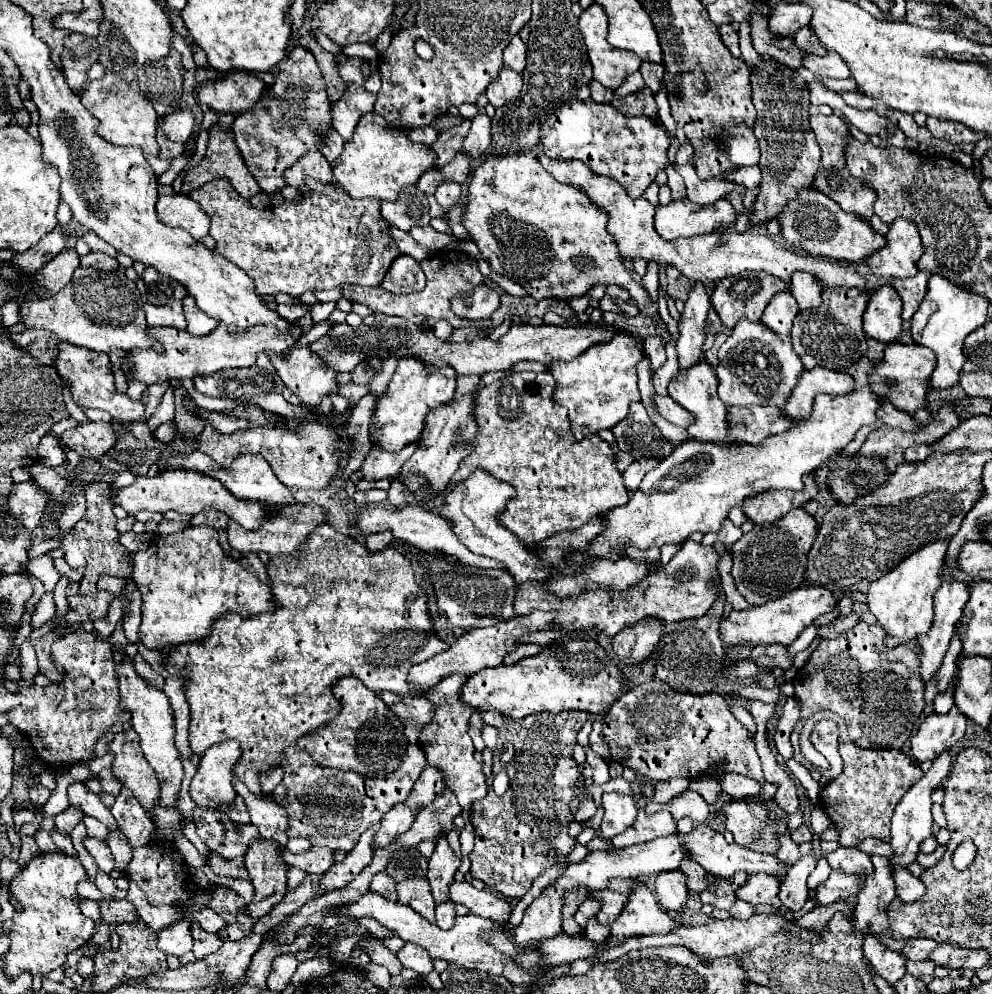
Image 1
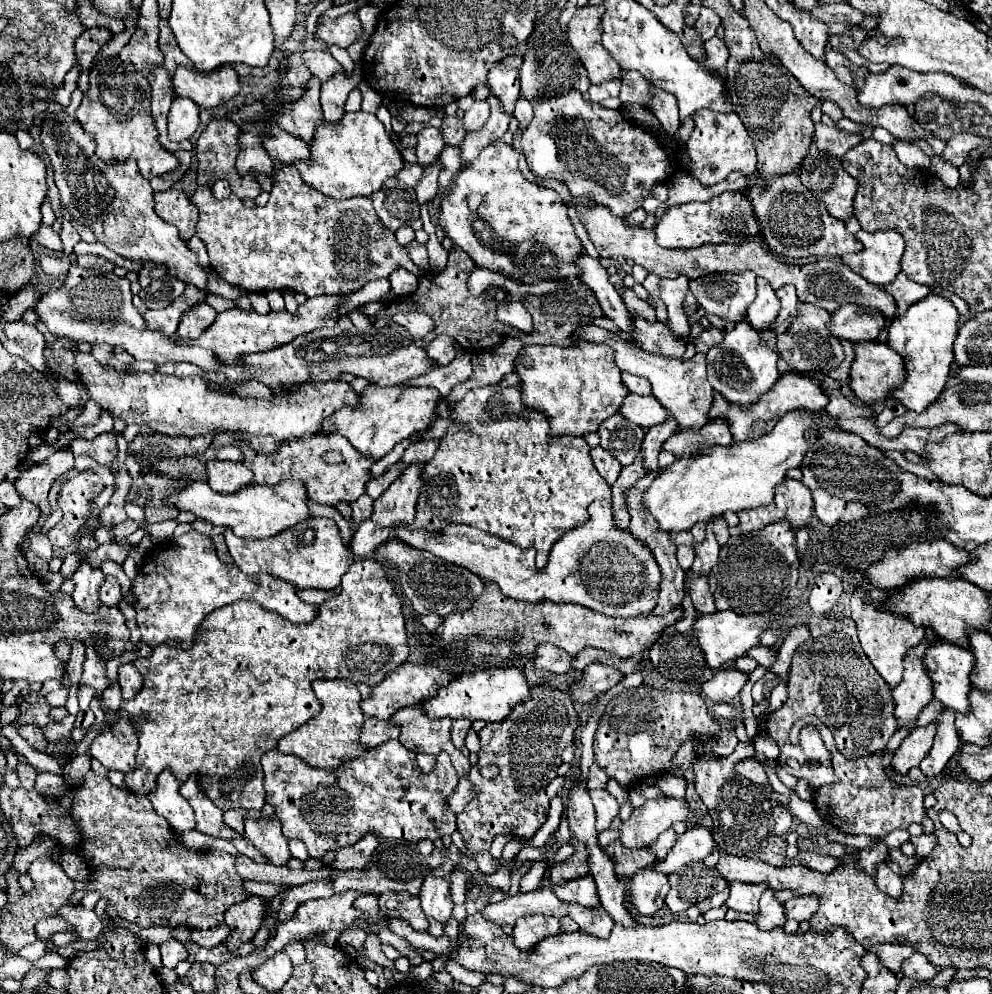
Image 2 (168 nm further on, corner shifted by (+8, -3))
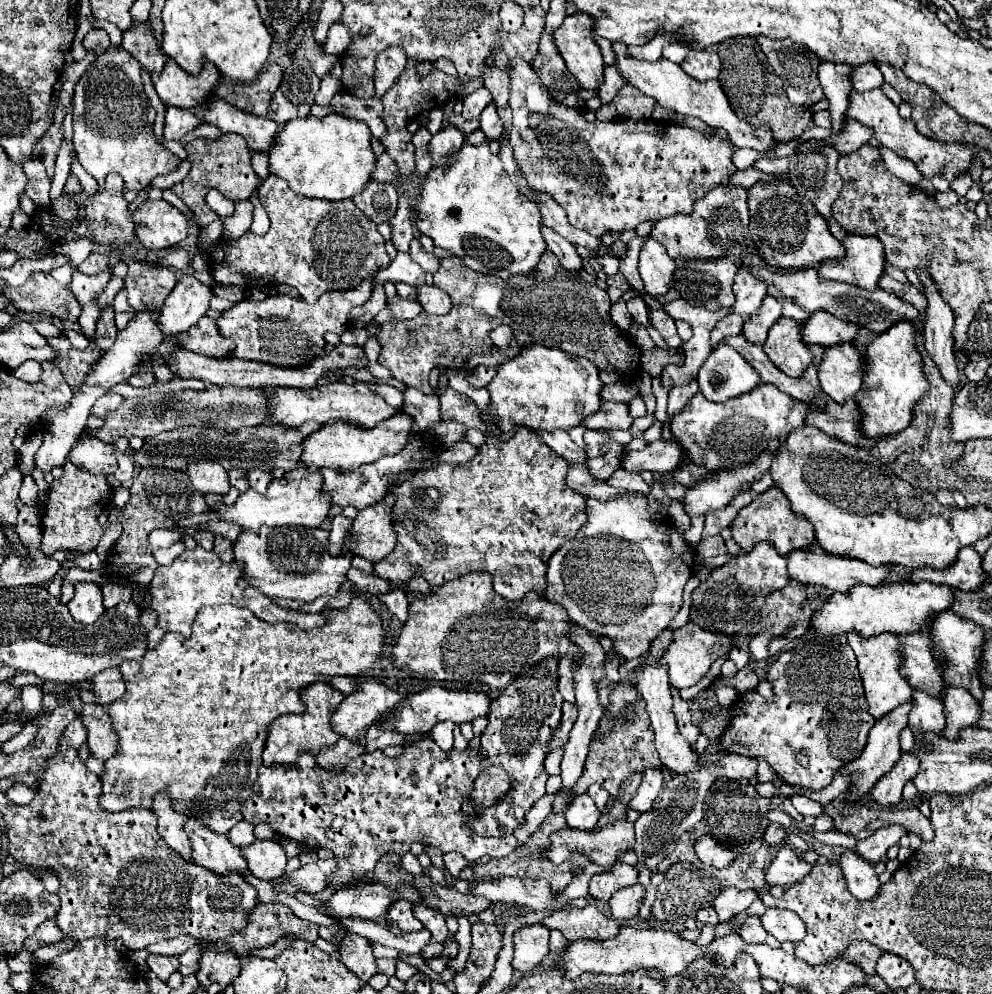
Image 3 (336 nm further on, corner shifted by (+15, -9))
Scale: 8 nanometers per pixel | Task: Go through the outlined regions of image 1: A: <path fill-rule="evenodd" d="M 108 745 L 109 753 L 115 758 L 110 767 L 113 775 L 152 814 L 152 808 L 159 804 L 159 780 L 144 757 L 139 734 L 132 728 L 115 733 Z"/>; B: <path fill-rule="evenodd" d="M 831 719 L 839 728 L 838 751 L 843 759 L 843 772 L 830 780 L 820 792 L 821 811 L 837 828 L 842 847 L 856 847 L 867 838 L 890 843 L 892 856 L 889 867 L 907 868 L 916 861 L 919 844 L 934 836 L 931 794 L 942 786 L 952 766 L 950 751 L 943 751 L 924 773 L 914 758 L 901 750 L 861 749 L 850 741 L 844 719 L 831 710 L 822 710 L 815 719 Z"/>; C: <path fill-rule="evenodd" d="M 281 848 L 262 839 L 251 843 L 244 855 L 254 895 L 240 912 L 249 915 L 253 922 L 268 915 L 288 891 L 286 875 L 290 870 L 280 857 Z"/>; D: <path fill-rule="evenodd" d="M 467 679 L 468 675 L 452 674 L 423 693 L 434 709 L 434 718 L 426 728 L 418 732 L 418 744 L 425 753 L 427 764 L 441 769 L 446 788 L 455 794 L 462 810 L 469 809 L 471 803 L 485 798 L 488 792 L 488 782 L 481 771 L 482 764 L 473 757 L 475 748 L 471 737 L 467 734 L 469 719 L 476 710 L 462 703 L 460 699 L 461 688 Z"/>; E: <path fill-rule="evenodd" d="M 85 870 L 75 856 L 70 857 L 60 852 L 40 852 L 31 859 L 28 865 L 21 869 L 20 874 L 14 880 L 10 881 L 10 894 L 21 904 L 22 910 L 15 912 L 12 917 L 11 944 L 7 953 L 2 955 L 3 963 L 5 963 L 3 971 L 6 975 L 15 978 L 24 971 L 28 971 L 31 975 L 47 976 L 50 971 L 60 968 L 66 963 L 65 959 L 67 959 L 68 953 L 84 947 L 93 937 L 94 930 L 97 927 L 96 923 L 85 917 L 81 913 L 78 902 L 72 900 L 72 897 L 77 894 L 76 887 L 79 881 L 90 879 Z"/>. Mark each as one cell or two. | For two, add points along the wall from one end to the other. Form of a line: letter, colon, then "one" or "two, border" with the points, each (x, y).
A: one
B: two, border (924, 773), (903, 794), (901, 800), (894, 808), (889, 826), (890, 842)
C: one
D: one
E: one

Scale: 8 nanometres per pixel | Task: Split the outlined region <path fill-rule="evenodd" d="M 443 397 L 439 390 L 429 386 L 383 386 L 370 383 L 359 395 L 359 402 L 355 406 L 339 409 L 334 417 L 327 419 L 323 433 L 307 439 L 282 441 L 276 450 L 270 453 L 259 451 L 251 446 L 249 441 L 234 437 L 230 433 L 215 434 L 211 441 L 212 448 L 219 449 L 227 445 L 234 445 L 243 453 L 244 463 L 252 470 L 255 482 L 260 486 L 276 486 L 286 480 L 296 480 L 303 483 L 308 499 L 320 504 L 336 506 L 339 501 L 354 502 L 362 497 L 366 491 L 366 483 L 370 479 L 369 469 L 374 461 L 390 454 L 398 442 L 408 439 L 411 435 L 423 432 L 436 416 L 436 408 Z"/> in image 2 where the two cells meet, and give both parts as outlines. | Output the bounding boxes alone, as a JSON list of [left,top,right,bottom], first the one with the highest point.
[[322,383,443,461],[211,432,374,506]]

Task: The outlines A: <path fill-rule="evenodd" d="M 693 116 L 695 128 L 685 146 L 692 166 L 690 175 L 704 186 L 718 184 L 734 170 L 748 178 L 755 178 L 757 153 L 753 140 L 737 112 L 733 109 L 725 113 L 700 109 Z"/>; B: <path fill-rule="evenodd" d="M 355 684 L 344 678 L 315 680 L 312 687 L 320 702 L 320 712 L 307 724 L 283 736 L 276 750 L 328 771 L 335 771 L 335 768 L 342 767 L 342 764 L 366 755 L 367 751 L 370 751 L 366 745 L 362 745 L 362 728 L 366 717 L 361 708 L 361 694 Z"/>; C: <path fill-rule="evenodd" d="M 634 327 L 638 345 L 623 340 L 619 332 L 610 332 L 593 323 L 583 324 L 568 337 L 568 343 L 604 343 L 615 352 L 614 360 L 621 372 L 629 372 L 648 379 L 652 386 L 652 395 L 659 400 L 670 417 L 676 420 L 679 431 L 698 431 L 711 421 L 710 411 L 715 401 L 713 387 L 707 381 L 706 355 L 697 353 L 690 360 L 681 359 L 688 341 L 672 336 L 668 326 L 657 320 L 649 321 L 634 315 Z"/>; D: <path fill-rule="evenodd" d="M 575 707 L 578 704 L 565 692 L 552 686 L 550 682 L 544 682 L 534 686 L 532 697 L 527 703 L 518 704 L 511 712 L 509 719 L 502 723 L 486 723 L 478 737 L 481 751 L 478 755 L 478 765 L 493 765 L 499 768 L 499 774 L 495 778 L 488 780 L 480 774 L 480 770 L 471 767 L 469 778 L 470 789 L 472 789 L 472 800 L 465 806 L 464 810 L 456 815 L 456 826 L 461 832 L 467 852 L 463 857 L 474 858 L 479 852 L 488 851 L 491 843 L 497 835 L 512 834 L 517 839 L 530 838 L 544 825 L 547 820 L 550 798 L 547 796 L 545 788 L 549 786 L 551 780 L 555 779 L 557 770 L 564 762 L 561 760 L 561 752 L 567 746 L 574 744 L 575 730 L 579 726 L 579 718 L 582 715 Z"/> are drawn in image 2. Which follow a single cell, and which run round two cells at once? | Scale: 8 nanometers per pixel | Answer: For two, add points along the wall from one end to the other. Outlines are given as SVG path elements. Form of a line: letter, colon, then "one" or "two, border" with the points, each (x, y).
A: one
B: one
C: two, border (637, 347), (656, 355), (680, 359)
D: one

